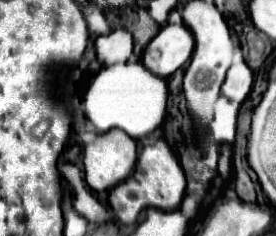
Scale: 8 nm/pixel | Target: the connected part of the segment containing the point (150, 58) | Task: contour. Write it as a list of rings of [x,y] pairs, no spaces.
[[[168,23],[148,43],[144,51],[144,65],[158,77],[170,77],[180,69],[194,51],[194,37],[184,23]]]

